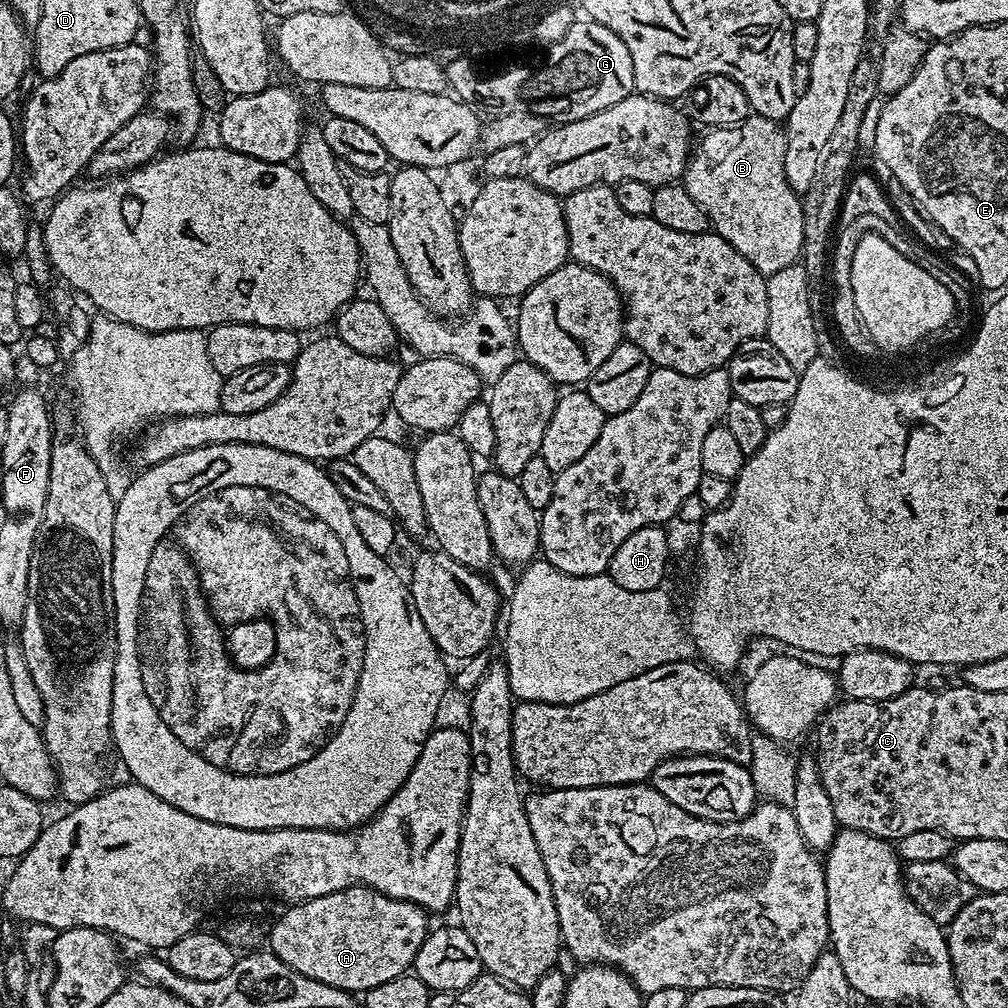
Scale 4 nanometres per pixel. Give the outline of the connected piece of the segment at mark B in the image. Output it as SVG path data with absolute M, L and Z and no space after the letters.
M749 115L747 120L735 128L713 128L704 141L691 153L684 169L684 189L706 210L708 223L738 254L742 254L765 278L801 259L804 251L804 227L801 197L786 182L786 138L785 129L765 116Z

